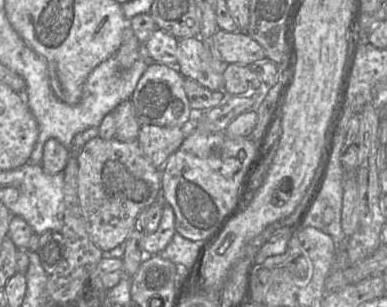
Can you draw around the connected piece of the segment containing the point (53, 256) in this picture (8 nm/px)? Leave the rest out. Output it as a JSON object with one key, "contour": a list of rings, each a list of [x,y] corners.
{"contour":[[[48,230],[40,236],[33,234],[27,252],[30,251],[35,251],[38,254],[44,271],[50,275],[63,258],[63,236],[60,232],[52,230]]]}

